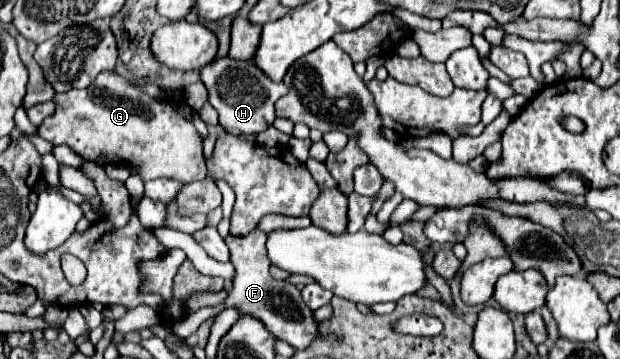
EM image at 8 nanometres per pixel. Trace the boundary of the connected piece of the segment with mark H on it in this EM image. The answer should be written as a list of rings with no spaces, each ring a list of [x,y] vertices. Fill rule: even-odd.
[[[230,57],[214,59],[210,65],[200,69],[200,79],[208,89],[208,103],[218,111],[218,121],[228,135],[258,135],[266,131],[276,119],[274,103],[286,95],[284,83],[274,83],[264,71],[258,71],[254,63],[238,61]]]

